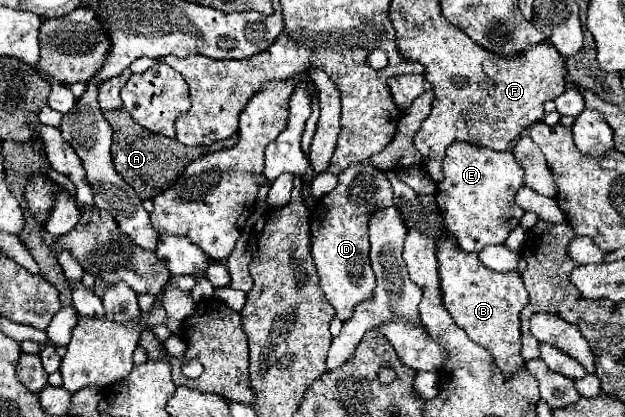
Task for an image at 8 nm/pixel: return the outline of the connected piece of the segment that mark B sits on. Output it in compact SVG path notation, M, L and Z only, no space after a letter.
M442 238L440 242L436 242L436 256L438 256L438 274L440 274L440 290L442 290L442 302L446 306L446 310L450 312L450 316L454 318L454 322L464 328L464 332L468 334L470 340L474 340L476 344L484 346L492 356L494 362L498 364L498 368L512 376L516 374L516 370L522 366L522 356L520 356L520 312L522 308L528 304L528 292L522 284L520 274L514 272L494 272L488 270L478 254L468 254L462 248L458 248L458 244L454 242L454 238Z

